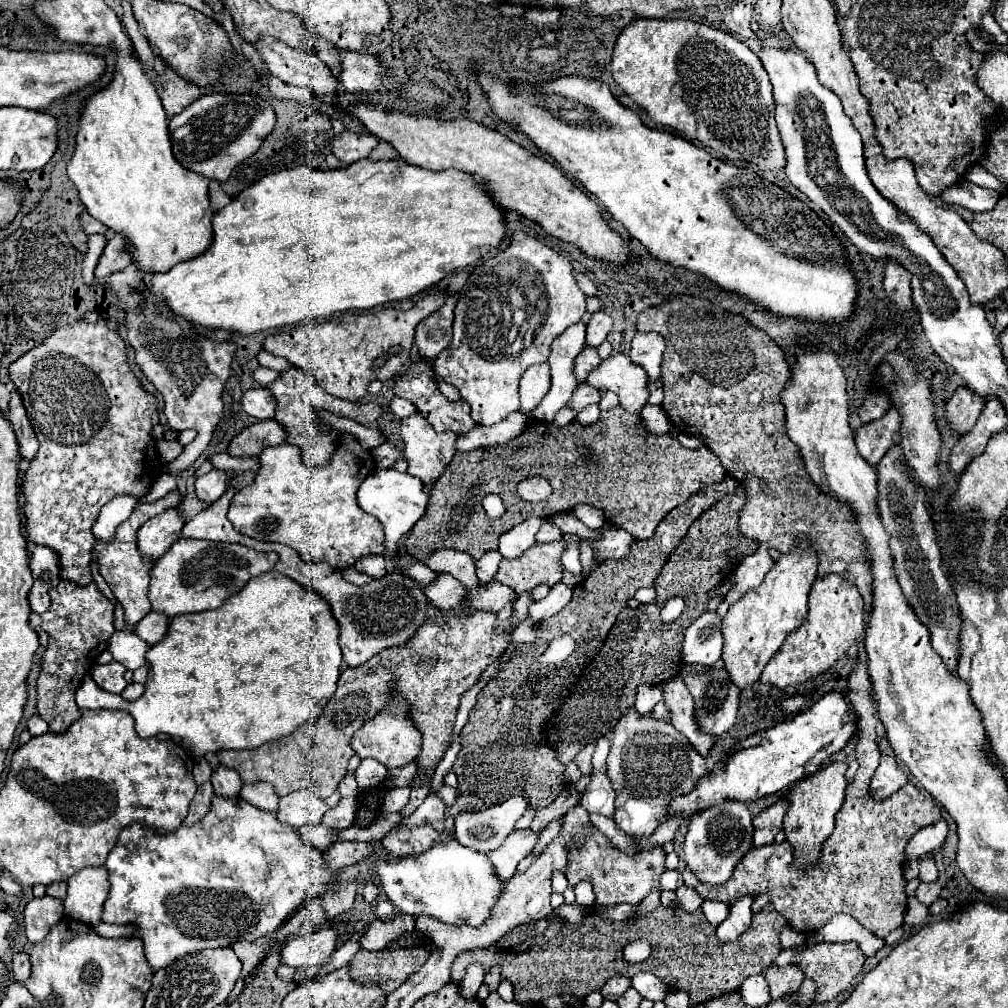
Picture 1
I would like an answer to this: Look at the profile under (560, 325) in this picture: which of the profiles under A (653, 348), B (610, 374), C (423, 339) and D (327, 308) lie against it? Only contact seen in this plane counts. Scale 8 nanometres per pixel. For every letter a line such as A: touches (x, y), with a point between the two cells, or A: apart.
A: apart
B: apart
C: touches (451, 327)
D: touches (484, 257)

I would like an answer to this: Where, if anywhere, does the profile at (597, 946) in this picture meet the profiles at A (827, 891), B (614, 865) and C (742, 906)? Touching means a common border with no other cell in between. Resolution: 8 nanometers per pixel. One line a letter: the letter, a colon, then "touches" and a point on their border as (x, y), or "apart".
A: touches (778, 912)
B: touches (666, 906)
C: touches (737, 938)

